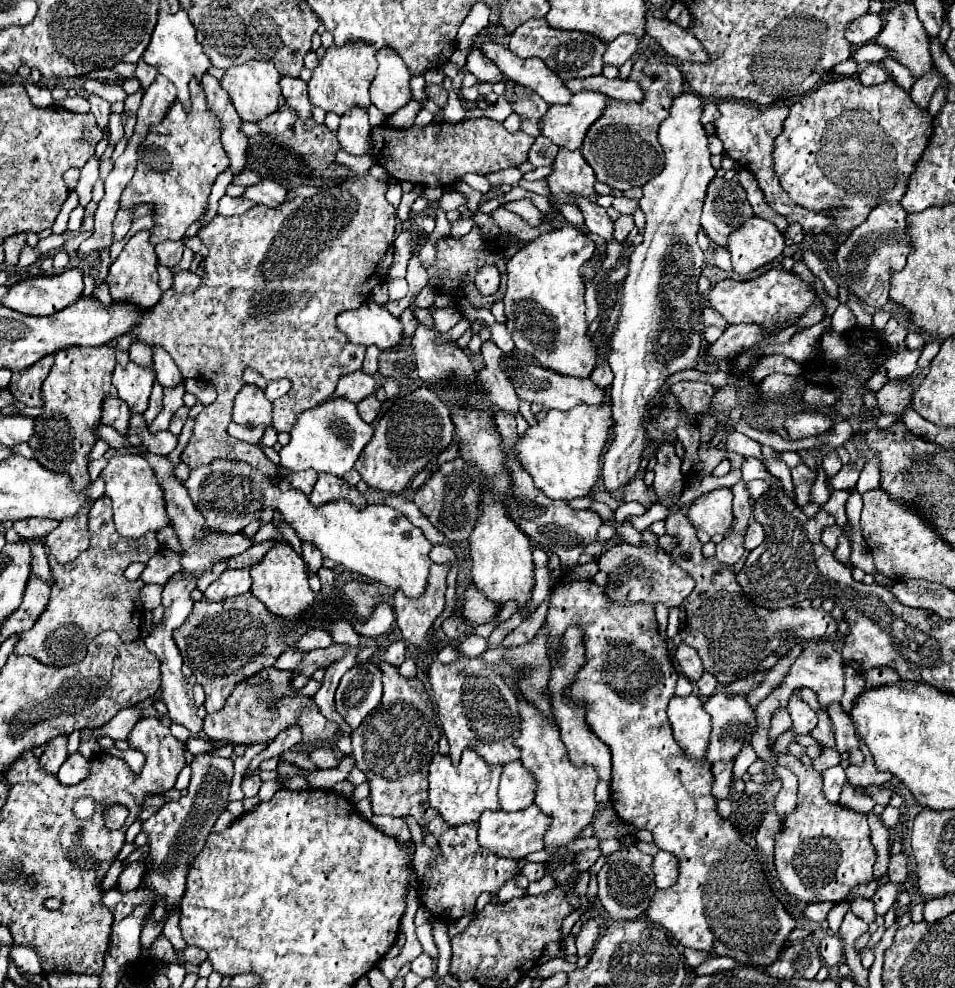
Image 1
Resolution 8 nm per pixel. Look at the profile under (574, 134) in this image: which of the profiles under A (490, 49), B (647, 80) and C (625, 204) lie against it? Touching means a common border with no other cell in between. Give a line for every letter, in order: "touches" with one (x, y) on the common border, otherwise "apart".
A: touches (563, 105)
B: touches (594, 122)
C: apart

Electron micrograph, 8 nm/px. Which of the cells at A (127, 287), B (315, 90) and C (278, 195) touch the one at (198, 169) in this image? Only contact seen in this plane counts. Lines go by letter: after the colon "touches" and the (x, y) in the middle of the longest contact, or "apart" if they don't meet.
A: touches (149, 240)
B: apart
C: apart

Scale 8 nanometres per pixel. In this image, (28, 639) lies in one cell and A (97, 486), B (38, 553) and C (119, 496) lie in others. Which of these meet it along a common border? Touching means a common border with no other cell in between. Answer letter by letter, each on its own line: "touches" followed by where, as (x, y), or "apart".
A: touches (97, 498)
B: touches (50, 569)
C: touches (111, 508)

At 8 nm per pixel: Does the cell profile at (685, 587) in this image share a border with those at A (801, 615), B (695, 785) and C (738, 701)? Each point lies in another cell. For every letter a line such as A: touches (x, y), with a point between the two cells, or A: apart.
A: touches (687, 573)
B: touches (623, 604)
C: apart

